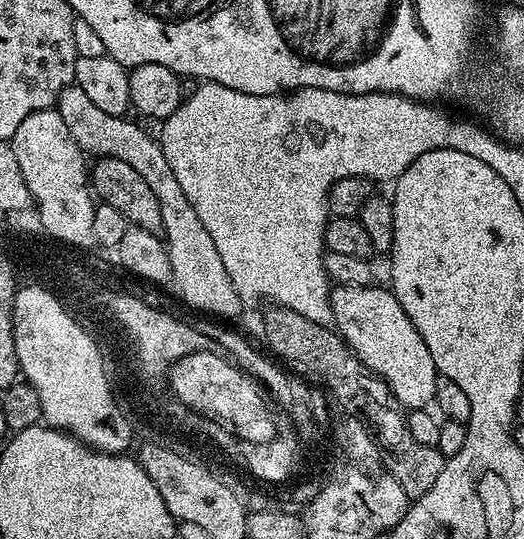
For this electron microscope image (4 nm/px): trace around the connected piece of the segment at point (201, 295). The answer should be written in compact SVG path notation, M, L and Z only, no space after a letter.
M75 85L63 89L55 109L86 156L119 157L119 161L127 161L127 165L151 185L151 193L155 193L161 206L161 231L171 261L171 283L177 286L182 301L209 315L239 314L242 296L233 287L227 265L223 265L223 257L219 257L219 249L215 249L215 241L211 241L211 233L207 233L203 221L199 221L199 213L195 213L191 201L187 201L187 193L183 193L175 173L171 173L171 165L167 165L167 157L163 157L160 142L154 136L152 139L139 124L132 123L129 117L112 115L97 108L87 93Z

